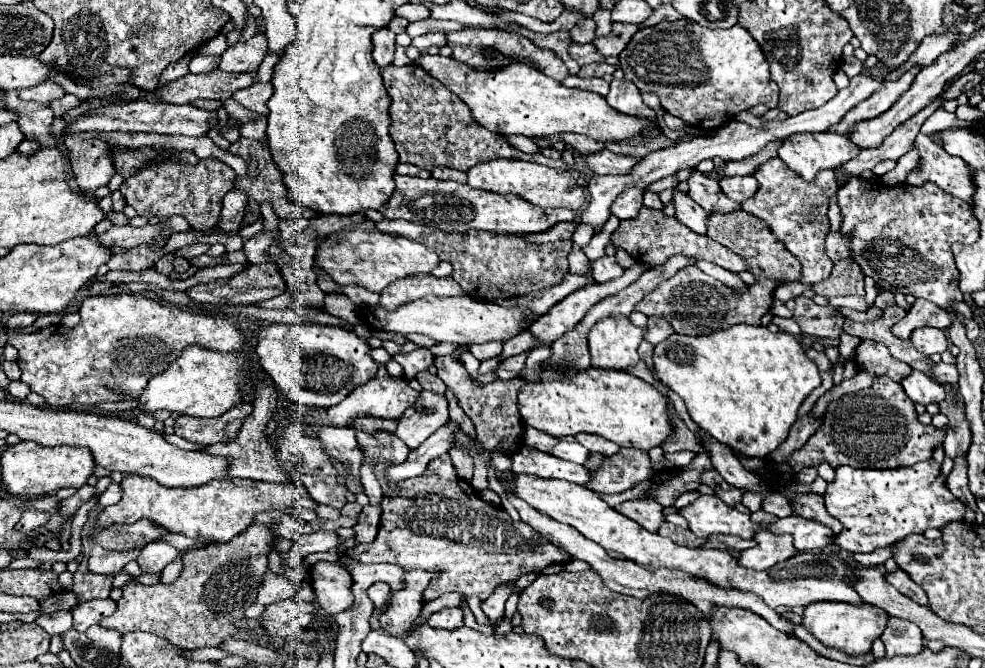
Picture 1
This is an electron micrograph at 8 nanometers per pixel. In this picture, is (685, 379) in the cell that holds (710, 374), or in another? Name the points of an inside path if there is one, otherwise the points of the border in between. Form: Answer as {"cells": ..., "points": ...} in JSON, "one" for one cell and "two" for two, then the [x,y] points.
{"cells":"one","points":[[697,378]]}

